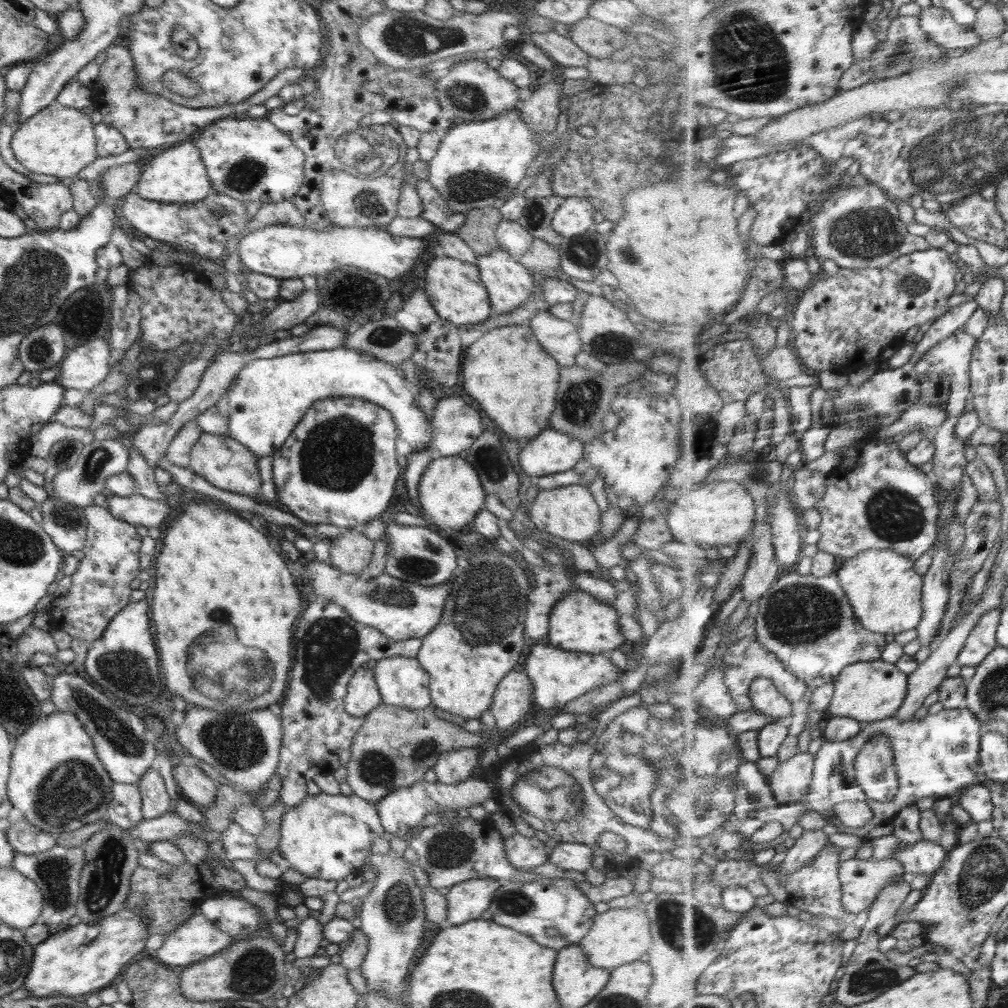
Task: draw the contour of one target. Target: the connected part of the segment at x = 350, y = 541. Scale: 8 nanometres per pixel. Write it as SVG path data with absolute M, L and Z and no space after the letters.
M340 528L340 533L340 537L331 541L328 562L332 563L332 566L336 567L340 572L347 572L348 574L362 572L370 564L375 542L372 539L368 539L366 535L356 532L354 529Z

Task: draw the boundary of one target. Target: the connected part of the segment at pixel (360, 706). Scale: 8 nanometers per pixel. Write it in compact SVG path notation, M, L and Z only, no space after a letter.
M362 666L354 671L347 686L344 702L348 714L361 718L382 703L372 669Z

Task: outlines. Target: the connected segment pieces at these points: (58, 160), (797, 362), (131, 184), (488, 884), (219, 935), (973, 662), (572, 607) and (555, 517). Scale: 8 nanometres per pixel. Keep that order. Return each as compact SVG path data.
M53 101L19 124L12 138L16 160L30 172L58 178L76 178L82 168L98 158L94 125L88 111L62 106Z
M774 347L763 363L766 374L772 375L777 380L788 380L803 373L805 364L797 357L796 348Z
M139 162L110 167L102 173L102 190L104 190L104 194L110 200L126 196L137 185L142 169L143 166Z
M480 878L465 880L450 887L447 900L447 921L451 926L480 919L483 912L489 910L489 904L495 890L502 880Z
M198 912L164 937L156 960L171 968L186 968L220 952L234 940Z
M1003 606L982 614L982 620L974 627L974 632L959 656L958 664L962 667L978 667L1000 646L998 634L1002 616Z
M578 587L554 605L548 617L548 630L548 643L562 650L608 654L611 650L628 645L618 624L617 610Z
M569 484L569 486L562 486L559 488L542 490L536 496L534 504L528 505L530 522L536 525L539 531L553 534L563 538L563 540L570 541L572 543L594 543L599 535L601 528L601 512L598 504L594 500L589 488L578 484Z

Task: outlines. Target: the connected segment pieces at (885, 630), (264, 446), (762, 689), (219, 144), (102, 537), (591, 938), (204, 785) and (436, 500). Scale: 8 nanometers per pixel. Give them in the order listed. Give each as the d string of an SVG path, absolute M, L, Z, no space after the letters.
M873 549L841 563L837 572L860 623L881 634L900 634L918 629L925 614L925 576L916 569L916 561L894 550Z
M346 347L297 352L276 358L254 358L238 371L227 388L229 406L226 417L229 426L227 434L249 448L256 456L270 456L284 444L313 402L323 398L356 397L388 410L396 423L398 437L408 442L412 451L420 451L426 446L427 435L434 432L432 417L428 416L427 423L425 413L415 404L414 396L408 391L404 379L396 370L396 365L378 360L371 354L364 354Z
M758 677L751 688L753 705L764 714L789 721L795 711L794 703L777 687L774 679Z
M266 118L218 119L199 132L202 134L192 138L194 145L200 151L210 184L215 192L231 196L244 203L253 200L264 205L292 198L304 182L306 156L302 154L302 150L294 146L294 142L286 134L282 134L283 132Z
M92 504L83 510L87 522L85 546L82 550L85 556L71 576L70 587L52 602L50 626L64 631L72 638L91 642L102 637L110 620L130 602L130 582L141 571L139 550L142 540L136 527L113 518L106 508Z
M644 907L615 908L603 913L596 913L588 934L579 942L590 966L611 971L626 963L646 958L652 945L650 923Z
M174 763L173 777L181 796L186 800L208 808L215 803L218 794L216 781L198 766Z
M459 454L445 457L435 455L418 483L418 504L422 514L444 532L468 530L470 522L483 508L485 499L482 483L474 467Z

